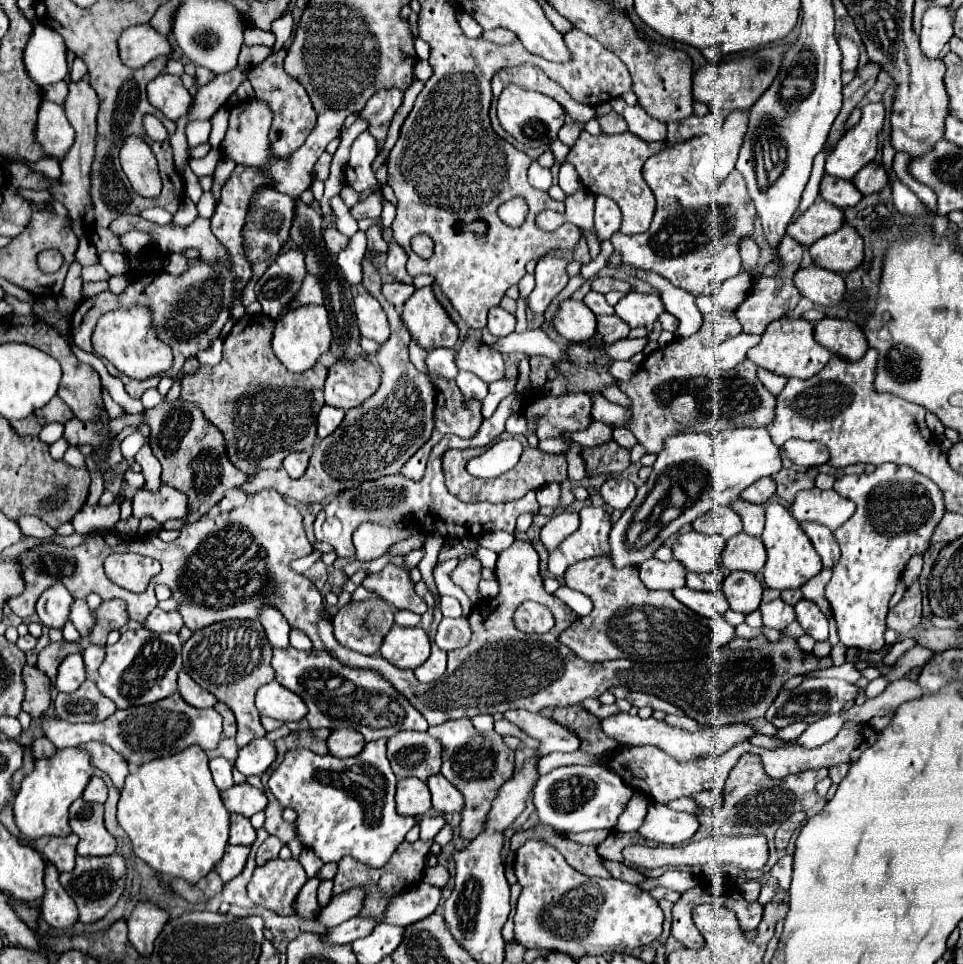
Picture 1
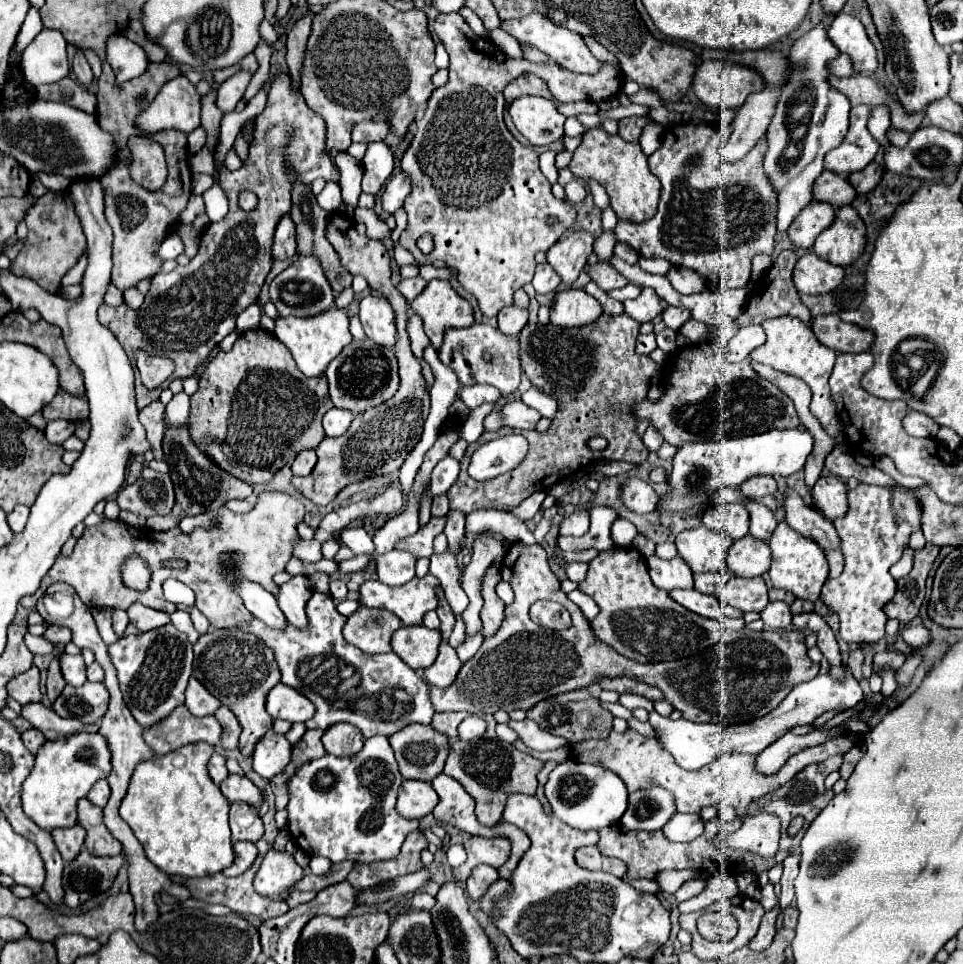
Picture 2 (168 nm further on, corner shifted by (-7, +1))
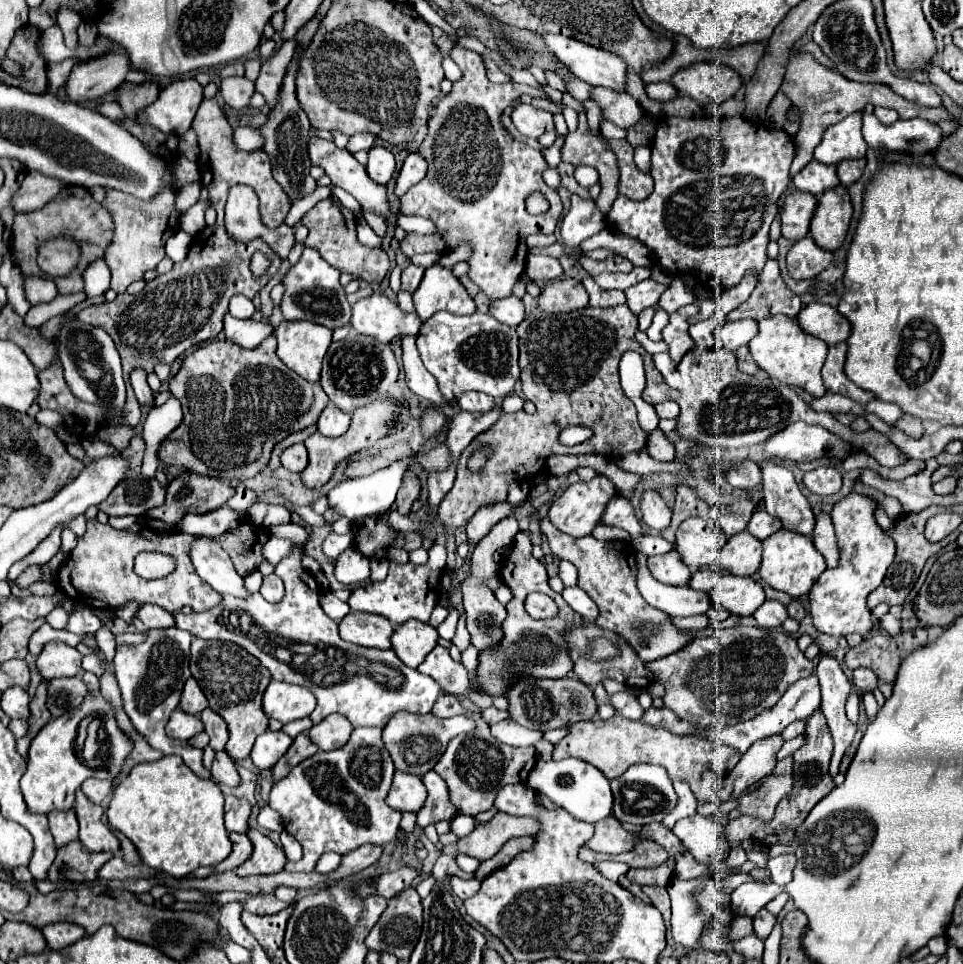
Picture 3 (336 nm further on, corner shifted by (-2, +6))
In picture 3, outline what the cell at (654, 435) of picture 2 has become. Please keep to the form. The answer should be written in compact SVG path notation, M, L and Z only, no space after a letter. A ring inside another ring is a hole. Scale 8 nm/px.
M664 401L664 403L656 405L656 411L658 411L660 419L670 419L670 417L678 417L680 407L676 401Z

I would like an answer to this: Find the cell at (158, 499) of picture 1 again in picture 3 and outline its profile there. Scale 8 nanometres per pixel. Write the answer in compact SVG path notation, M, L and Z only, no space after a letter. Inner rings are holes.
M138 473L128 475L122 485L112 489L110 497L98 505L100 511L106 515L144 515L148 509L162 505L164 489L158 485L156 479L146 481Z

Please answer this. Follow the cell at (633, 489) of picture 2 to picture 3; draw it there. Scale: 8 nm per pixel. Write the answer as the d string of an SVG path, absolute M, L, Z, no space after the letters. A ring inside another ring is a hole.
M646 491L642 495L642 519L648 527L656 529L656 531L666 531L672 519L672 511L666 507L666 503L662 501L662 497L656 491Z

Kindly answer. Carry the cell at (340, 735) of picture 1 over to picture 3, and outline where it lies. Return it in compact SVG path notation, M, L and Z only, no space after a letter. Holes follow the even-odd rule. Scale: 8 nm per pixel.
M328 715L326 719L322 719L322 723L314 725L308 731L308 737L322 751L332 751L332 749L338 749L338 747L346 745L346 741L350 739L350 733L352 733L352 725L346 717Z

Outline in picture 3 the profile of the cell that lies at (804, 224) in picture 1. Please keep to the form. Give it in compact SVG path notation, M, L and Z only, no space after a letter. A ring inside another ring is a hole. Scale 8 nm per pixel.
M792 191L790 195L784 197L782 201L782 237L798 241L808 235L810 221L816 209L816 195L802 193L802 191Z

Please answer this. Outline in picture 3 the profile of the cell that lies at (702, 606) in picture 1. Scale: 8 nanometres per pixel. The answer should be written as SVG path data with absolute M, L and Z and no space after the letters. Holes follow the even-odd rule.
M638 553L638 589L642 597L654 605L656 609L670 613L672 617L688 617L688 615L702 615L710 609L710 597L702 591L694 591L686 587L672 587L662 585L650 577L646 569L646 557Z

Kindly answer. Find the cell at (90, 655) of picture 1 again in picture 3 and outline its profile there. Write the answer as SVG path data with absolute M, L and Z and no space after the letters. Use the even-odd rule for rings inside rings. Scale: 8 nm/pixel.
M84 673L82 675L82 681L86 683L88 687L88 695L86 699L82 701L82 705L78 709L70 709L69 714L64 714L52 721L48 721L40 731L38 735L32 739L32 745L30 745L30 751L28 751L28 769L26 773L22 775L22 781L20 781L20 787L22 787L22 795L24 795L24 801L28 805L28 809L32 813L50 813L54 809L58 811L64 811L64 809L72 809L74 805L74 793L76 789L80 789L82 781L88 779L88 777L96 777L96 779L118 779L120 771L122 771L122 765L126 761L126 757L130 755L132 747L134 747L134 741L116 725L116 715L114 715L114 707L110 705L110 701L106 701L100 693L100 683L98 683L98 677L94 673ZM88 715L100 715L104 719L104 727L108 731L108 741L110 741L110 751L108 751L108 757L110 757L110 769L106 767L98 767L98 769L90 769L86 767L78 755L76 755L76 749L74 749L74 741L76 741L76 733L78 733L78 725L84 717Z

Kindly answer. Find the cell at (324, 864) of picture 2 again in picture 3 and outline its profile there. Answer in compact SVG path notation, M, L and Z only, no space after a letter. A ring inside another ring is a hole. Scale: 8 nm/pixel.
M324 853L316 865L316 871L318 873L332 873L336 871L336 867L340 867L340 861L342 857L336 855L336 853Z

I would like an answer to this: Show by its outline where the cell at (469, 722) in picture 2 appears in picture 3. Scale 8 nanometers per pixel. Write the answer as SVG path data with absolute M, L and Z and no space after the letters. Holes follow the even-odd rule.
M398 711L388 721L388 725L384 727L382 741L384 741L386 749L390 751L392 761L394 761L394 765L396 765L398 771L422 777L424 773L428 773L440 761L442 753L446 751L448 741L452 737L460 735L460 733L468 733L468 729L474 729L474 721L468 719L466 715L458 715L450 717L450 719L438 719L432 713L414 715L414 713Z

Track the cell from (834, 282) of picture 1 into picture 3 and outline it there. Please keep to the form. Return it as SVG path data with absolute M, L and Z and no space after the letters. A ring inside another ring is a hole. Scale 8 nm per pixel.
M810 235L796 241L786 255L788 273L794 279L816 277L822 269L826 269L826 265L830 265L830 261L832 261L832 253L818 247Z

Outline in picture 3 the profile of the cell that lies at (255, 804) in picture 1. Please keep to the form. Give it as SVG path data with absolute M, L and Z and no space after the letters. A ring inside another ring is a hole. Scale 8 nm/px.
M218 751L216 757L214 757L214 763L210 767L210 773L212 773L212 779L218 781L218 783L224 783L228 787L236 787L240 783L240 777L236 773L236 767L234 767L234 761L228 757L226 751Z

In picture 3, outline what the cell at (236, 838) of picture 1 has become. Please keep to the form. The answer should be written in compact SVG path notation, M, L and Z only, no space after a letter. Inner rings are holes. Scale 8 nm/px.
M228 795L226 797L226 829L236 833L246 833L248 817L250 817L250 803L246 799Z

